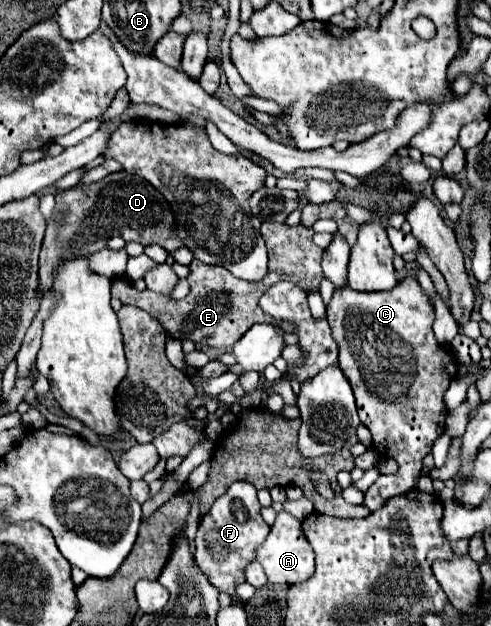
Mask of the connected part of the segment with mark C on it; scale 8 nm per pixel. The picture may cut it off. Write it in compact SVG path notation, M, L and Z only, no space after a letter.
M405 278L389 292L335 290L327 306L327 322L337 340L339 366L351 382L359 418L373 436L373 448L399 464L397 474L379 476L365 492L365 506L375 512L389 498L417 488L421 460L445 432L443 394L457 376L459 362L437 342L431 328L431 300L415 278Z

